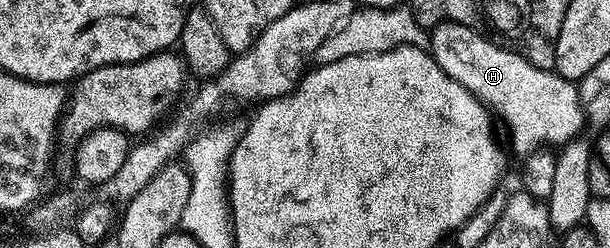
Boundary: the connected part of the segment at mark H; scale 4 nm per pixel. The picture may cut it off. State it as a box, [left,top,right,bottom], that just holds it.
[428,20,587,156]

